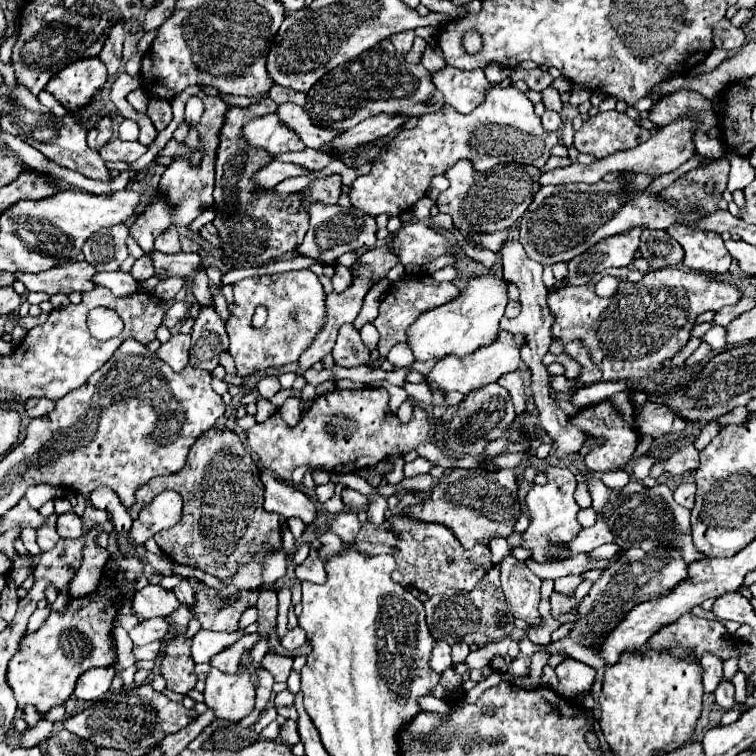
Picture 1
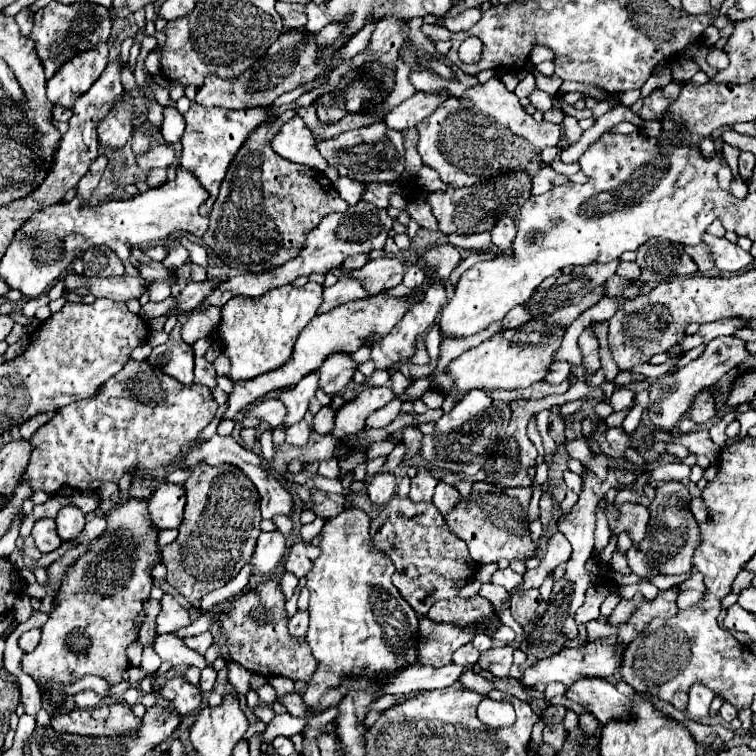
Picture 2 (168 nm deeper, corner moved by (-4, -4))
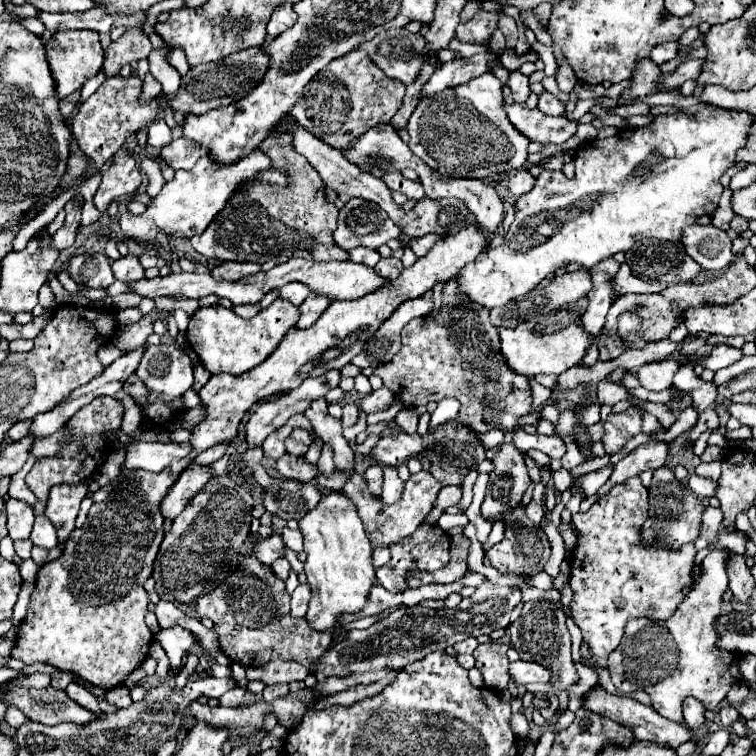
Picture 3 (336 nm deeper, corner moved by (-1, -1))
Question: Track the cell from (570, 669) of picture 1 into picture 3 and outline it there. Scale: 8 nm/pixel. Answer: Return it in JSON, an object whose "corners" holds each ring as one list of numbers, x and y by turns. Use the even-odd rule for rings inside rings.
{"corners":[[604,689,590,691,588,697,586,697,586,701,584,701,584,707,590,709,590,711,594,711,594,713,598,713,598,715,614,719,620,725,628,725,634,731,634,735,636,735,638,741,650,741,650,743,658,743,658,745,664,745,664,747,670,747,670,749,678,749,682,743,694,741,692,731,688,731,684,725,660,717,648,705,642,705,642,703,638,703,634,699,628,699,628,697,616,697,612,693,604,691]]}

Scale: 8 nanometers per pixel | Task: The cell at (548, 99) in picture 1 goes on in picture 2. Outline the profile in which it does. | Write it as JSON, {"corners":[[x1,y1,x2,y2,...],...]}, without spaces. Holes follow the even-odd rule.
{"corners":[[535,90,535,92,529,96,531,104,533,104,537,110,541,110,541,112,547,112,549,108,553,108,553,98,555,98,555,96,551,96,551,94,547,94,547,92,541,92,541,90]]}

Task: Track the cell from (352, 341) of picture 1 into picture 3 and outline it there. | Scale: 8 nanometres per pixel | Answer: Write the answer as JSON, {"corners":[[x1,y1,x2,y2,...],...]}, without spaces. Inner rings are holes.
{"corners":[[332,369,330,373,324,373,322,377,310,377,306,379,298,389,292,389,290,393,264,401,256,407,256,411,250,415,250,421,246,425,246,443,248,449,260,447,262,441,274,431,280,429,292,415,304,413,304,409,318,397,324,397,330,389,338,387,340,371]]}

